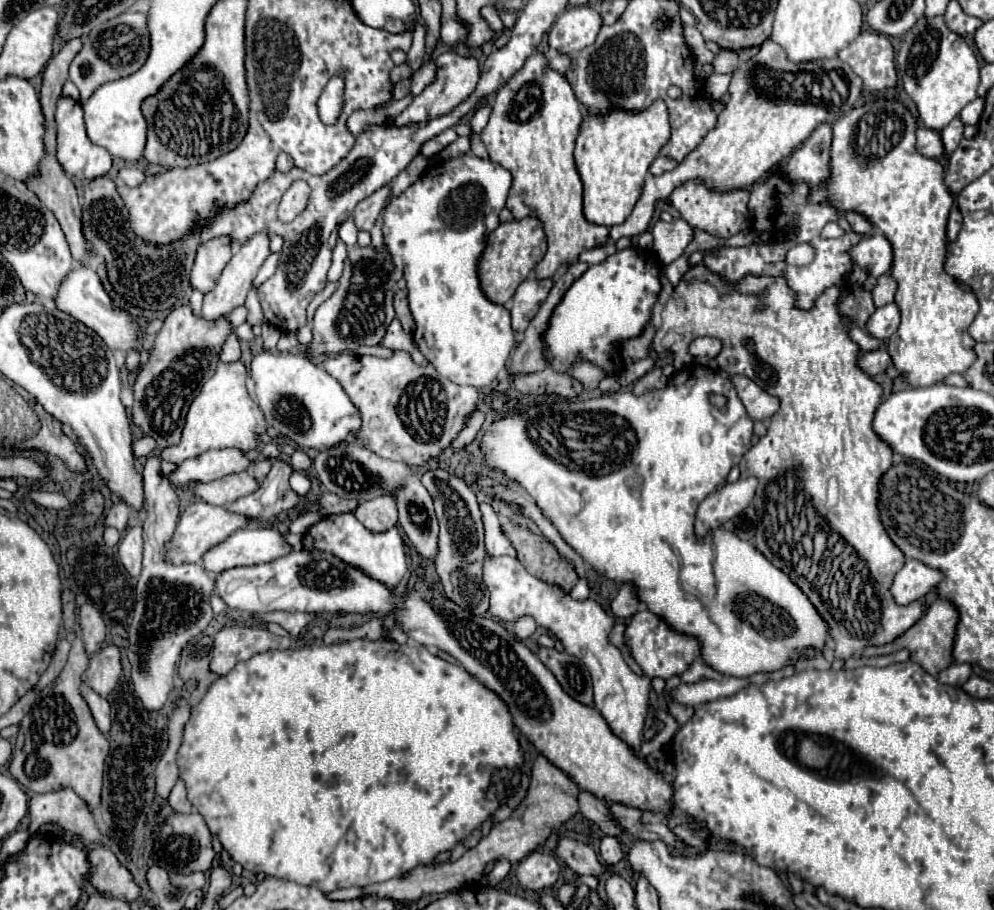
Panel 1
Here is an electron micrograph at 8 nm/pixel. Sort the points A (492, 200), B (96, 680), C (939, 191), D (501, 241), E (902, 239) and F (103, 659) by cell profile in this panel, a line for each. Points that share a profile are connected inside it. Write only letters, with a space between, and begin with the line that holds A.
A
B F
C E
D

